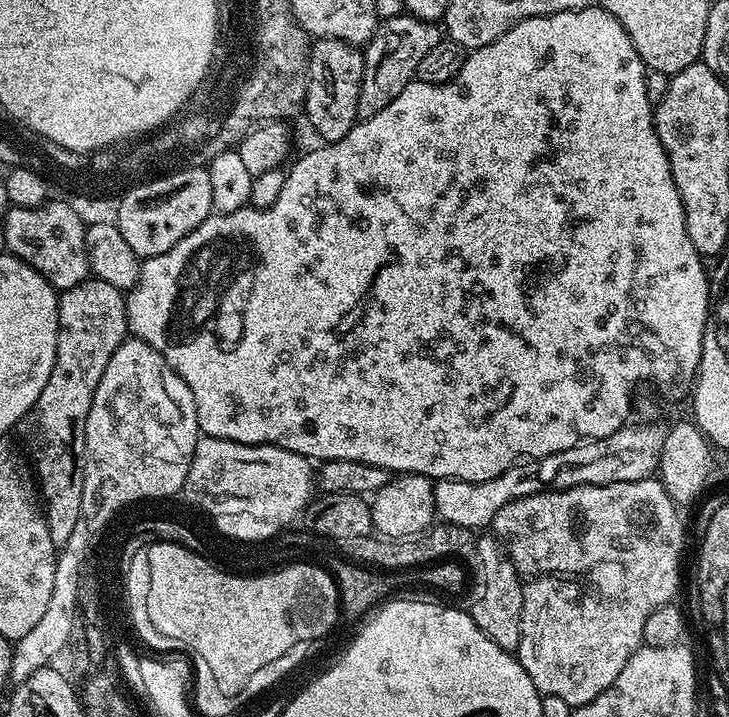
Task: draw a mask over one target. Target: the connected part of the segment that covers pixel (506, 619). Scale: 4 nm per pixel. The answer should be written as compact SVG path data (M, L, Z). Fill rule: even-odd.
M477 535L476 542L481 579L474 584L476 593L472 596L472 605L467 605L466 611L478 626L478 630L482 630L482 634L486 634L486 638L490 638L494 646L515 653L518 642L522 638L524 587L520 581L520 575L495 535Z

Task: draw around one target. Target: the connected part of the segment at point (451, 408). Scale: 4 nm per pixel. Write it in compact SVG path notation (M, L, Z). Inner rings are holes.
M589 6L579 8L576 12L531 16L520 20L493 44L469 51L455 80L445 84L424 84L415 79L406 86L406 90L402 90L402 94L398 94L398 98L394 98L394 102L390 102L390 106L378 110L374 118L357 122L348 131L346 138L325 143L320 146L324 148L316 148L313 152L298 157L296 161L293 159L292 169L289 167L284 177L282 194L278 194L278 202L274 202L274 206L245 206L233 212L210 215L190 234L186 234L182 242L170 246L166 254L147 257L141 263L138 282L126 296L128 331L133 337L160 351L166 362L185 380L194 396L198 426L203 435L233 440L239 444L273 444L302 454L313 462L366 462L370 466L384 468L389 474L411 474L426 476L433 481L461 480L477 484L490 478L498 478L498 474L502 474L506 468L515 468L523 460L534 462L543 456L570 450L586 440L606 438L629 423L628 411L632 412L634 408L632 391L639 380L669 383L668 392L672 396L687 397L693 391L694 381L700 370L700 356L705 352L704 327L710 311L710 276L707 271L704 273L705 261L698 250L694 250L690 234L686 234L686 214L682 198L678 194L678 186L674 186L666 150L656 133L654 105L650 98L646 98L648 73L649 69L645 68L638 50L634 50L634 42L630 42L630 34L626 34L622 22L618 22L618 18L611 16L605 8Z

